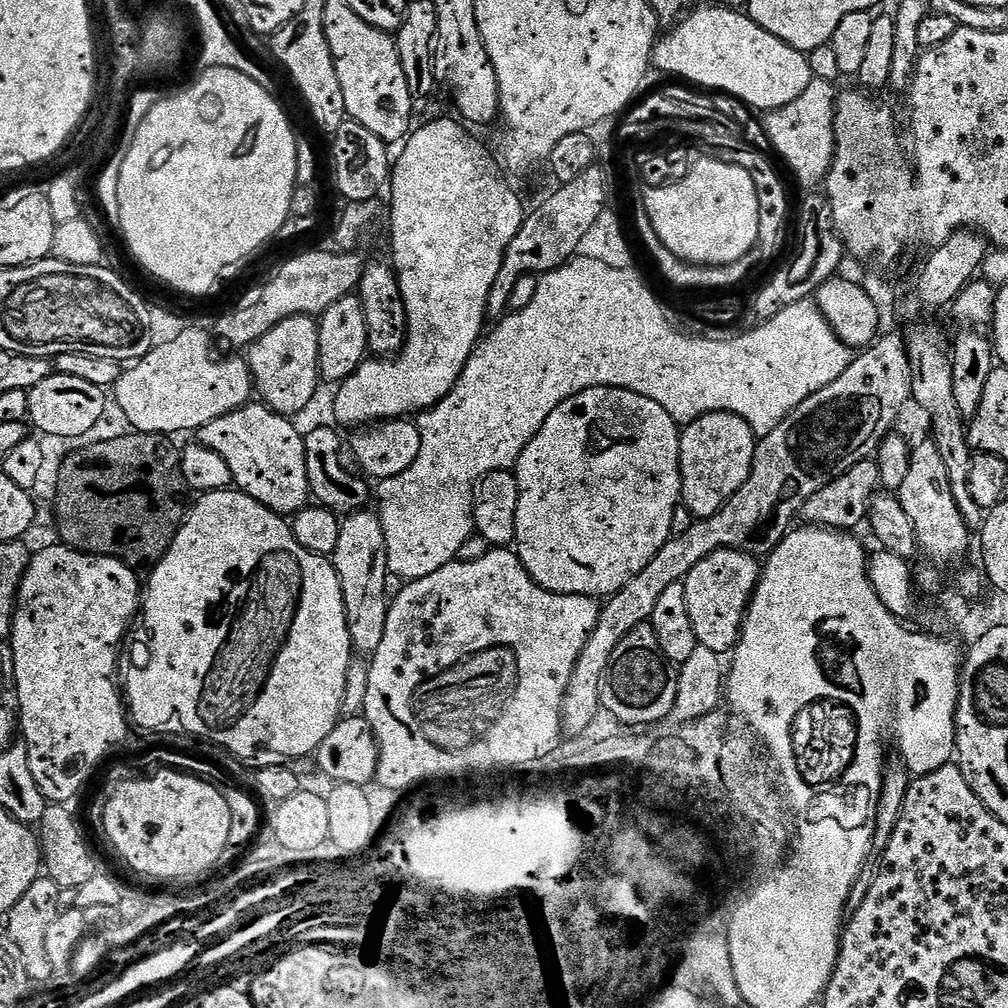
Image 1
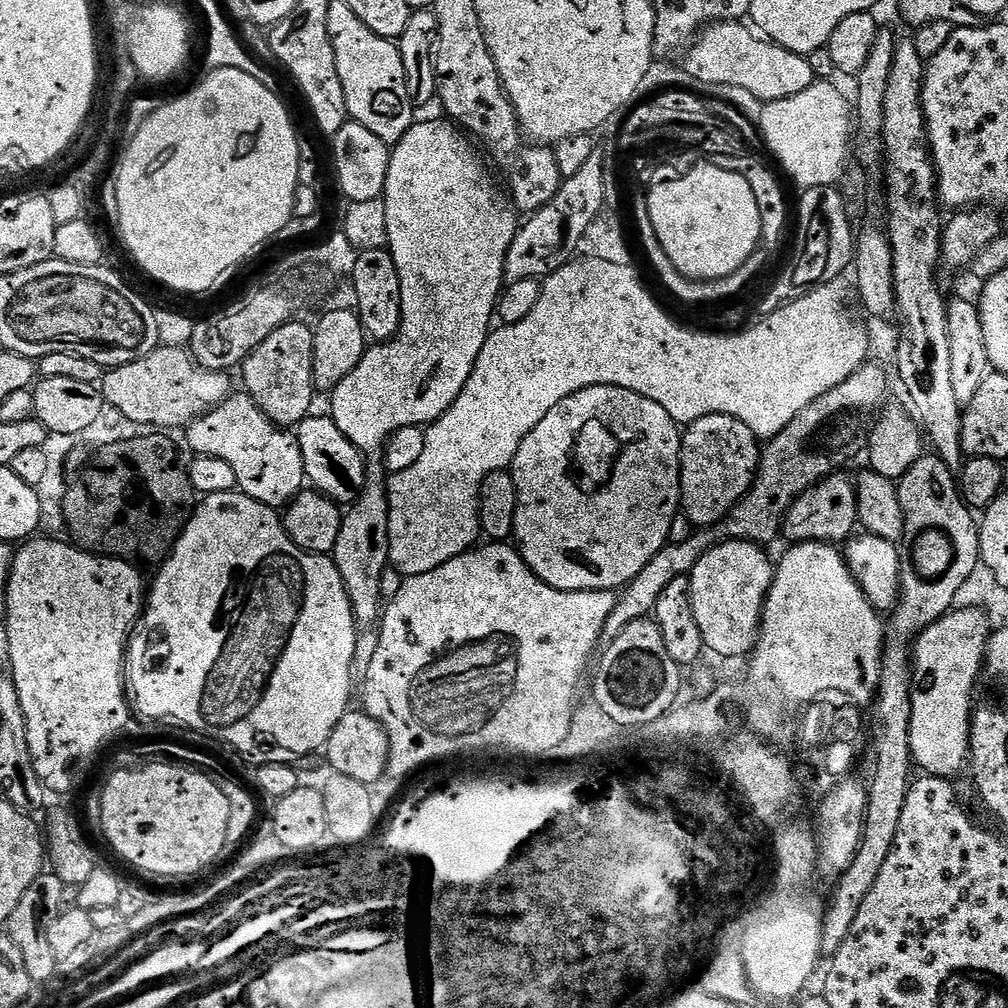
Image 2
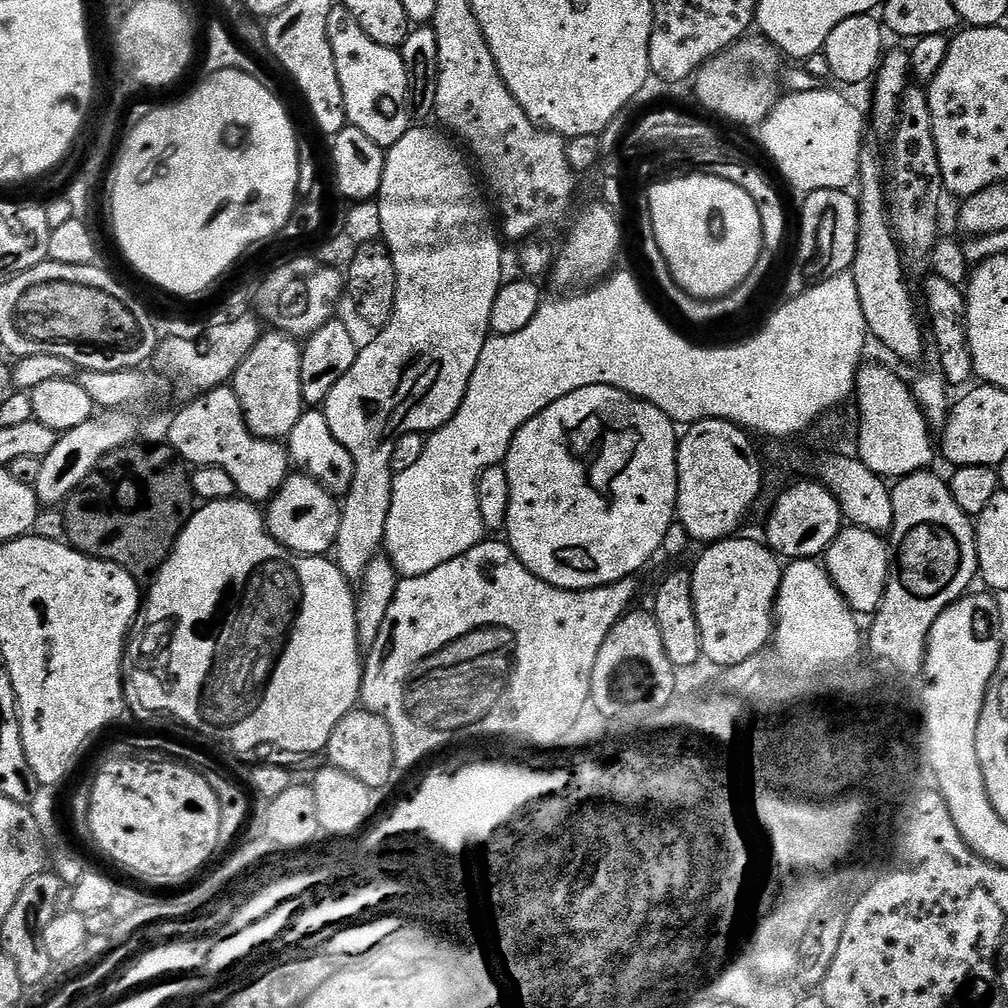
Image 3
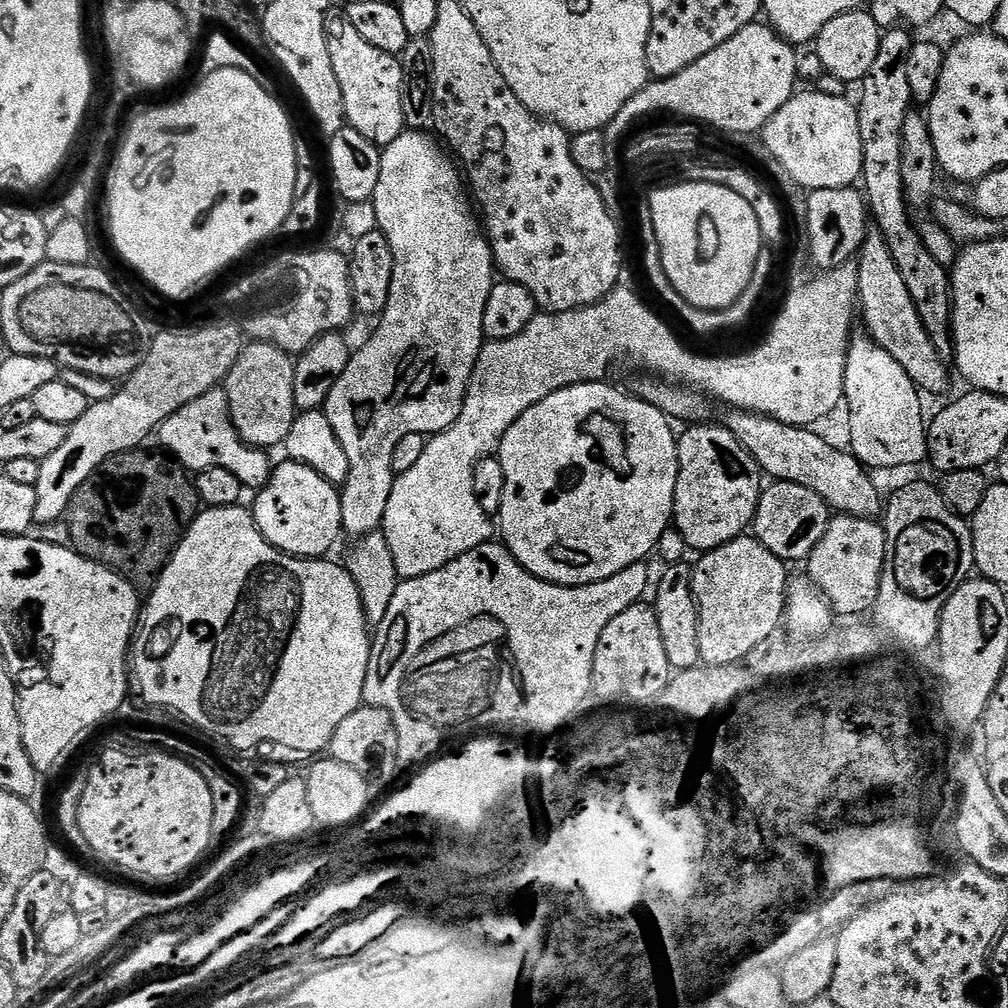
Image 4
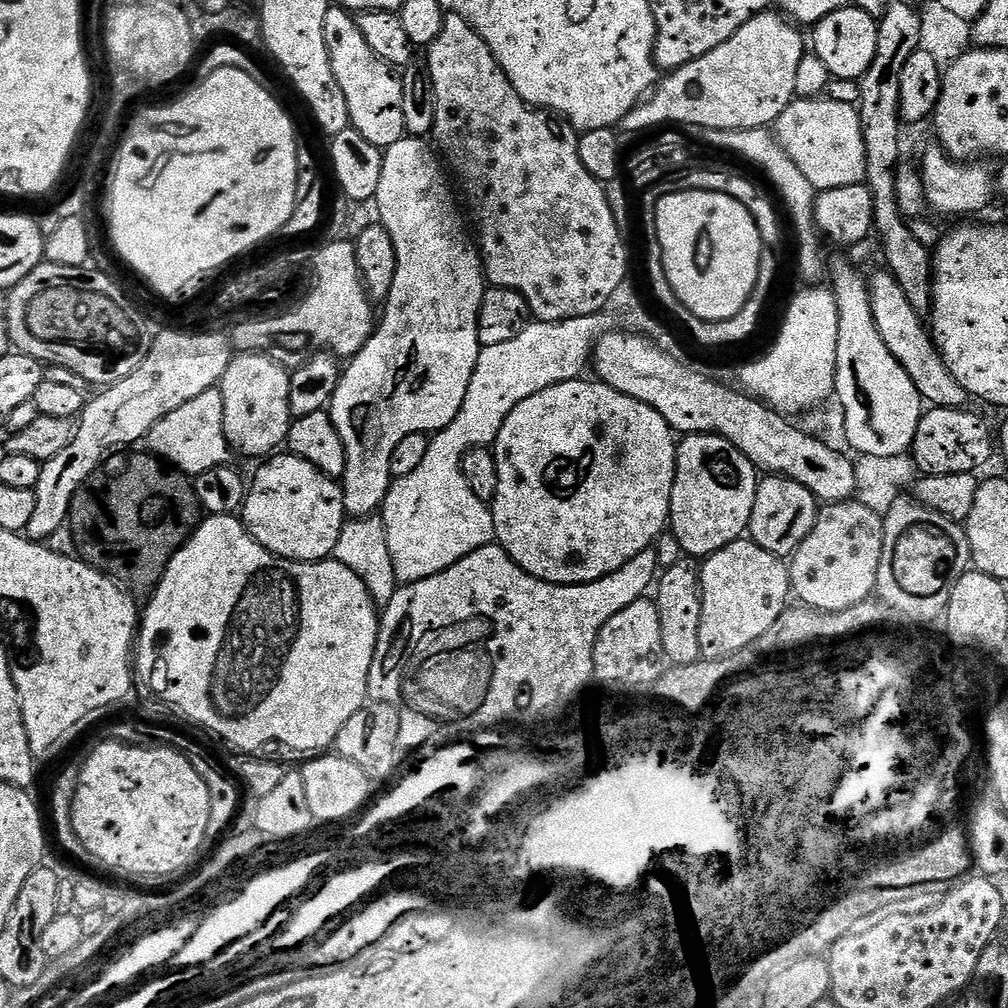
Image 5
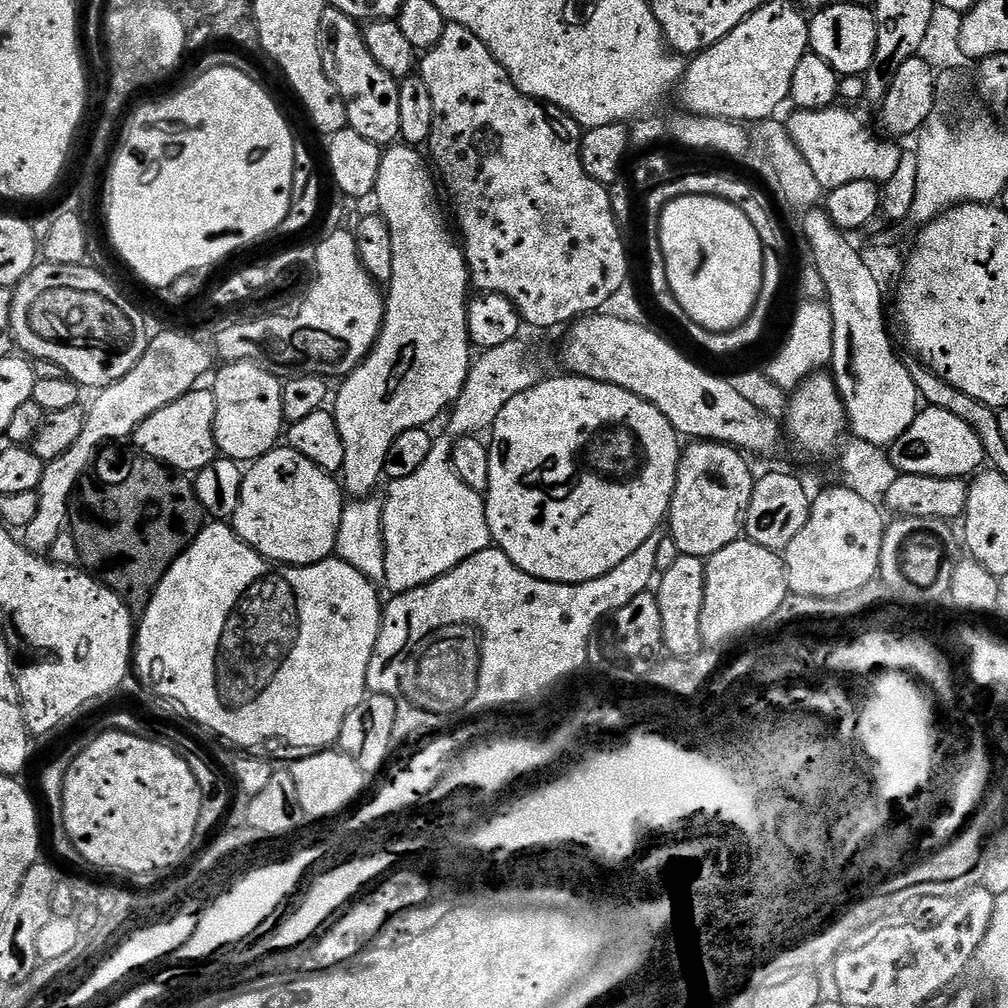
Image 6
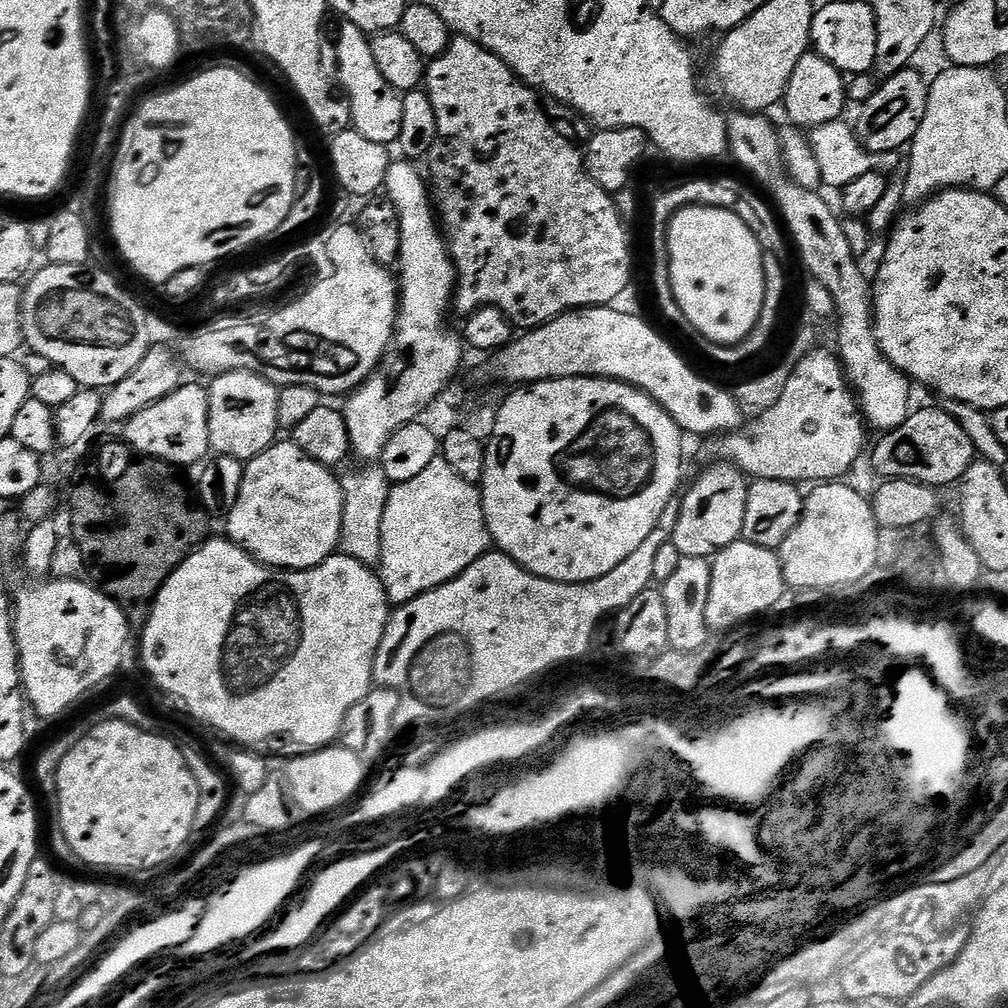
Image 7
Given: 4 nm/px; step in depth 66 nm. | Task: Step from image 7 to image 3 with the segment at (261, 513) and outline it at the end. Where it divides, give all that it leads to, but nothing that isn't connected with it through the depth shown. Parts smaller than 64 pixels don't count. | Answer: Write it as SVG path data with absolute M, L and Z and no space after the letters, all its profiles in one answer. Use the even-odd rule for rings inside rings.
M303 474L289 475L288 479L266 504L268 533L279 544L300 556L322 556L336 546L340 525L340 504L317 480Z

